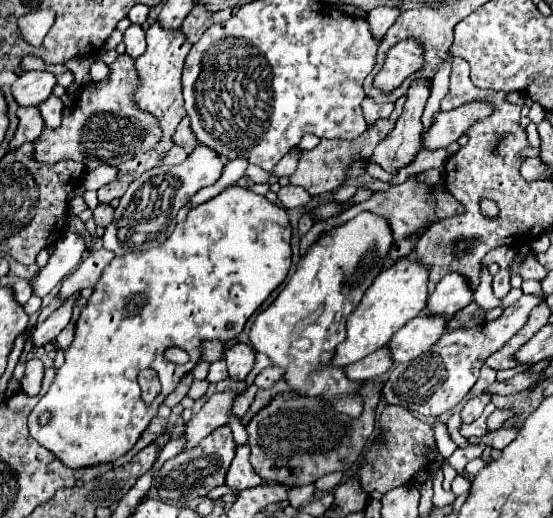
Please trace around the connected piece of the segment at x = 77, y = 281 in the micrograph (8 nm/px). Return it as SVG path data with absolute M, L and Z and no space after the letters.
M98 249L98 251L90 251L88 257L78 265L76 271L72 271L68 275L68 279L64 279L64 283L60 285L60 291L56 297L58 299L66 299L68 295L72 295L76 291L81 291L84 287L94 287L96 279L100 279L104 267L114 259L112 251L108 249Z

